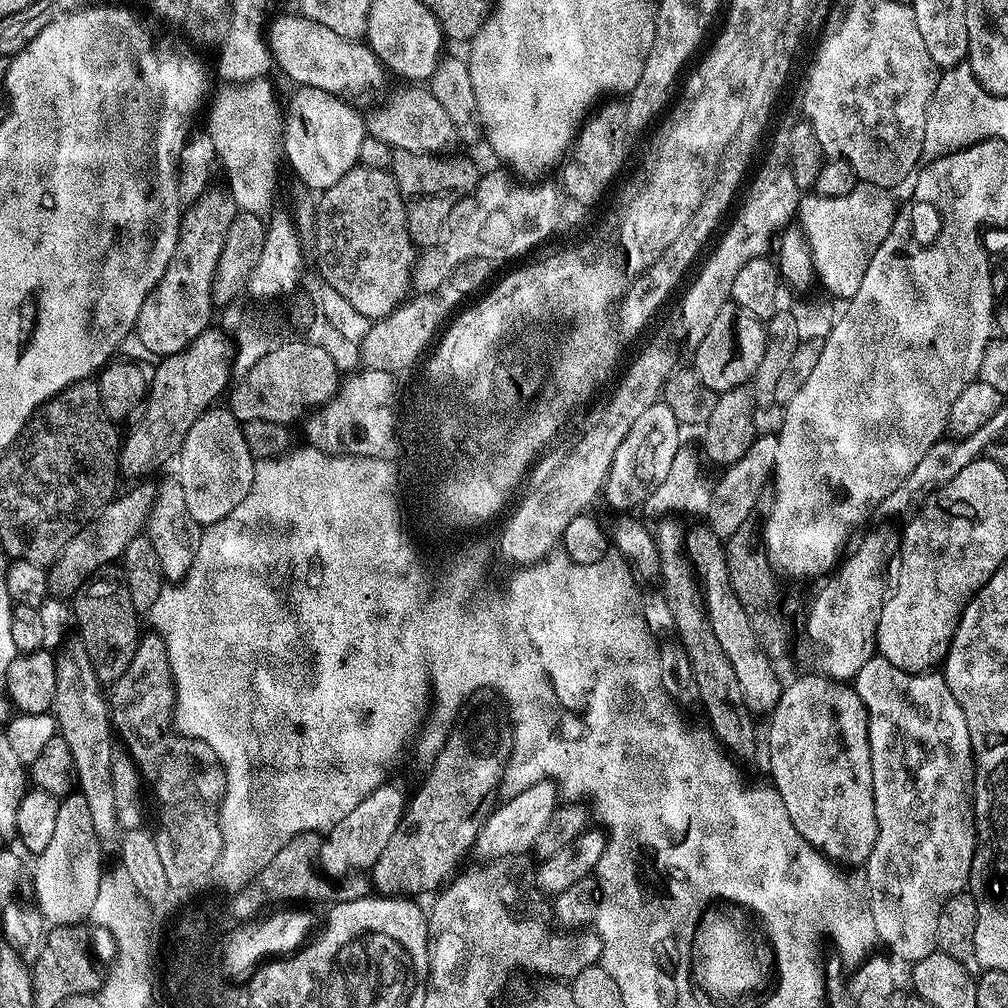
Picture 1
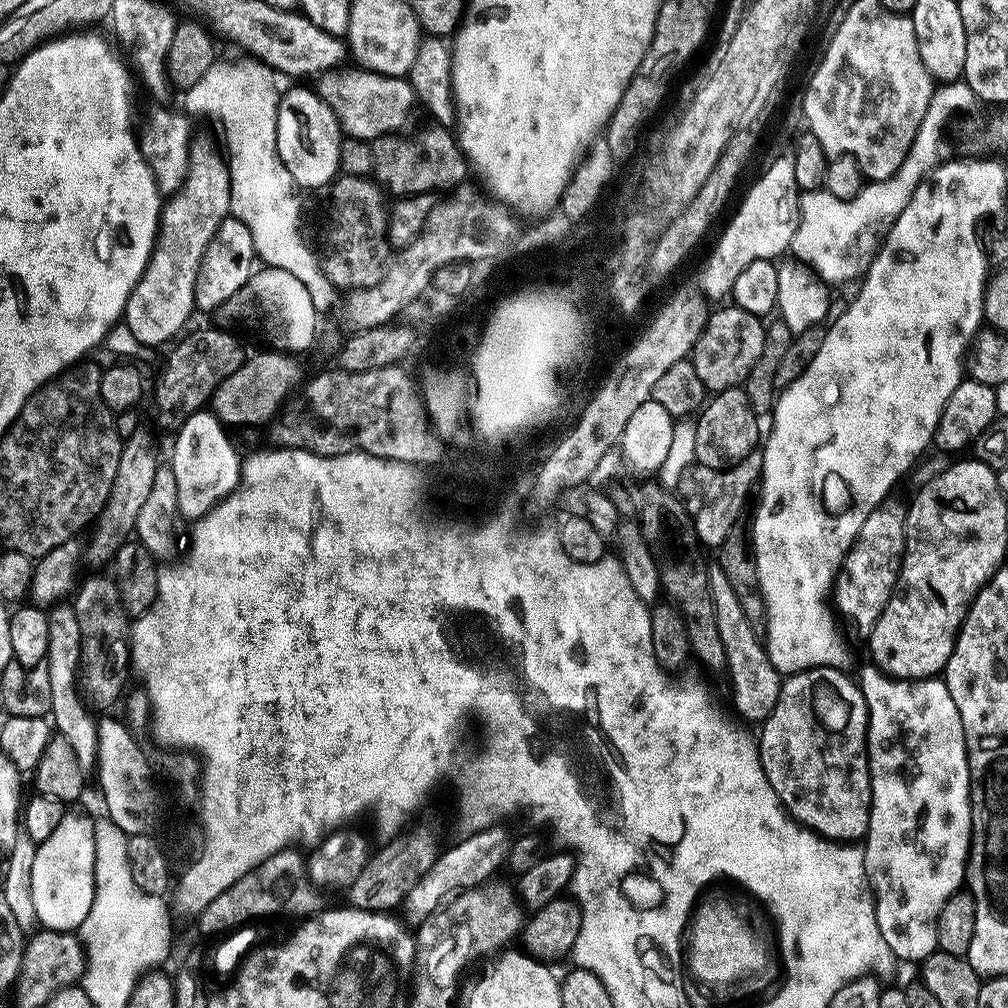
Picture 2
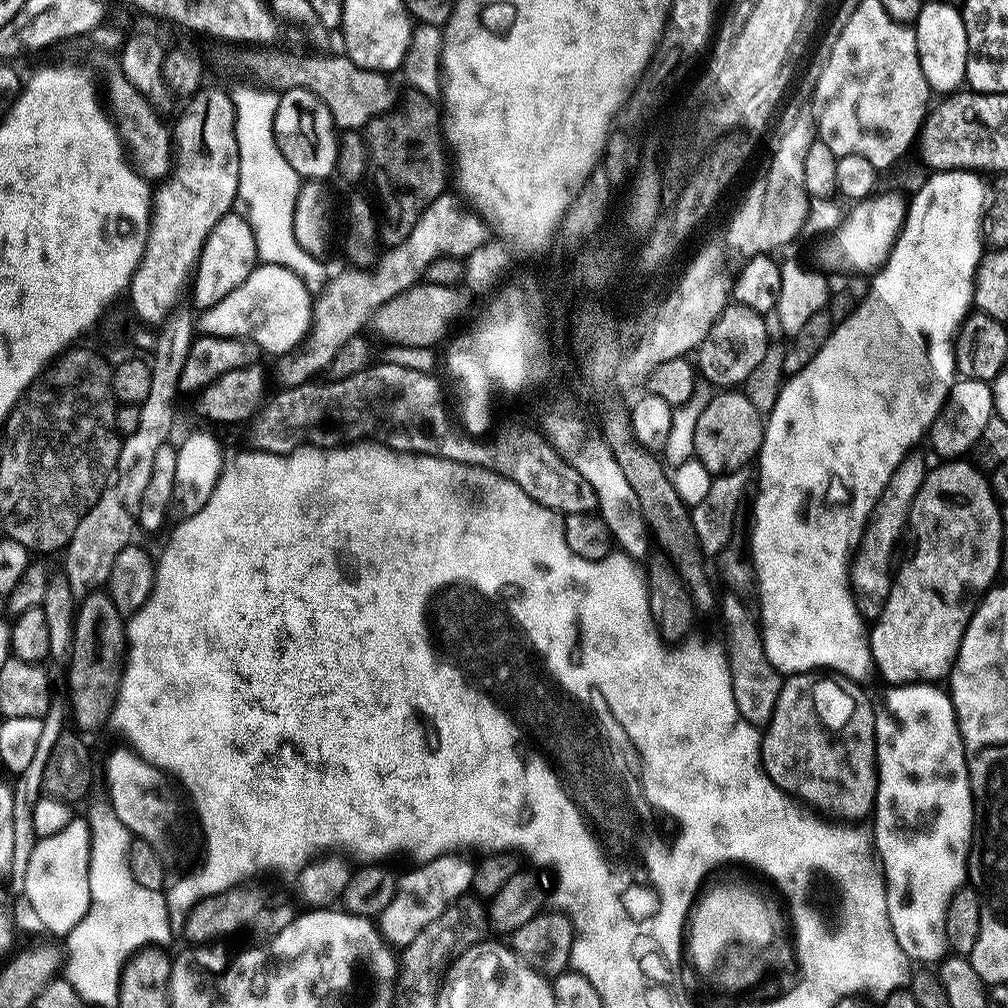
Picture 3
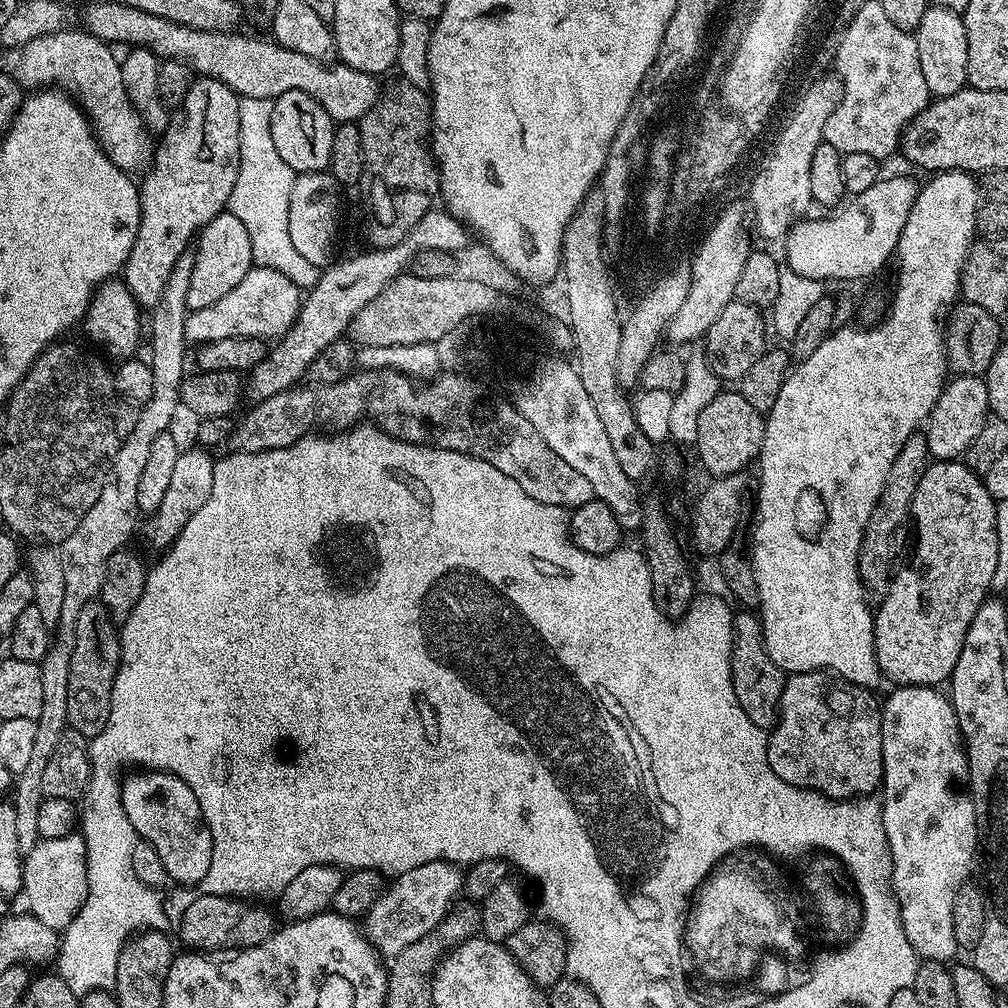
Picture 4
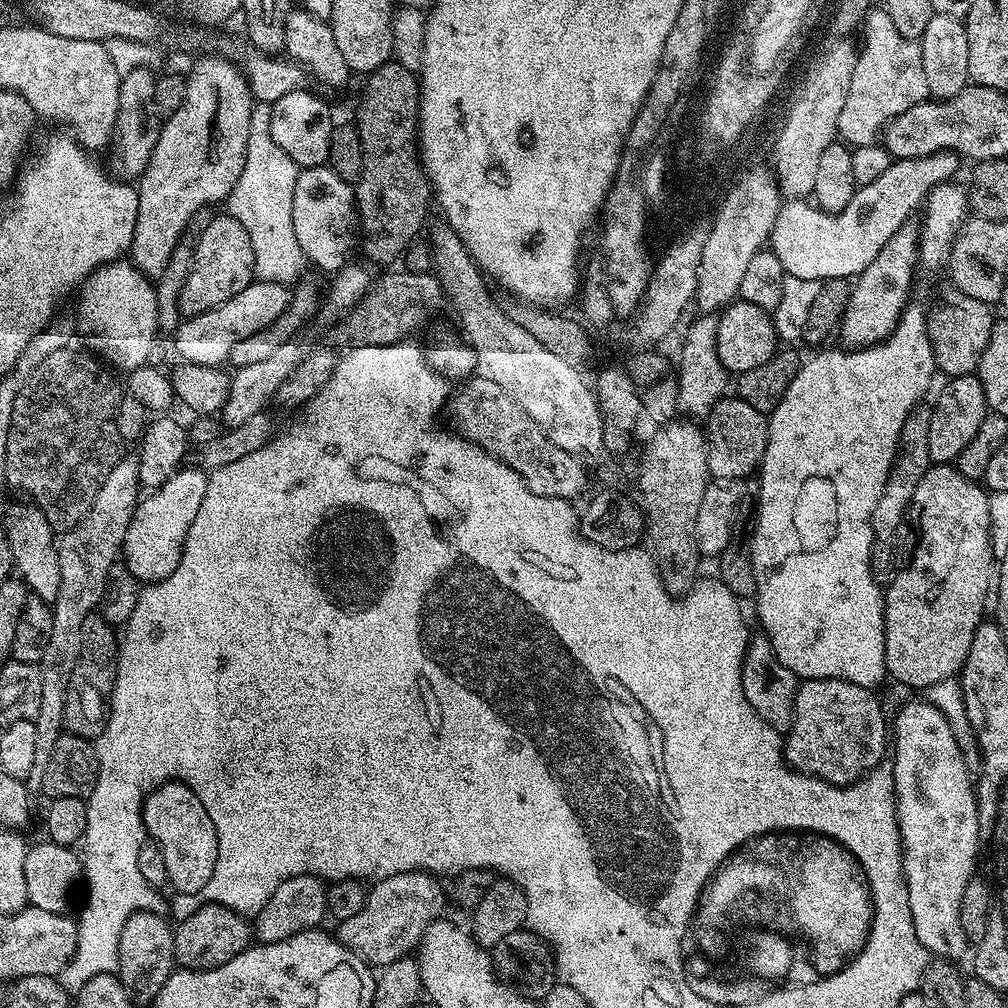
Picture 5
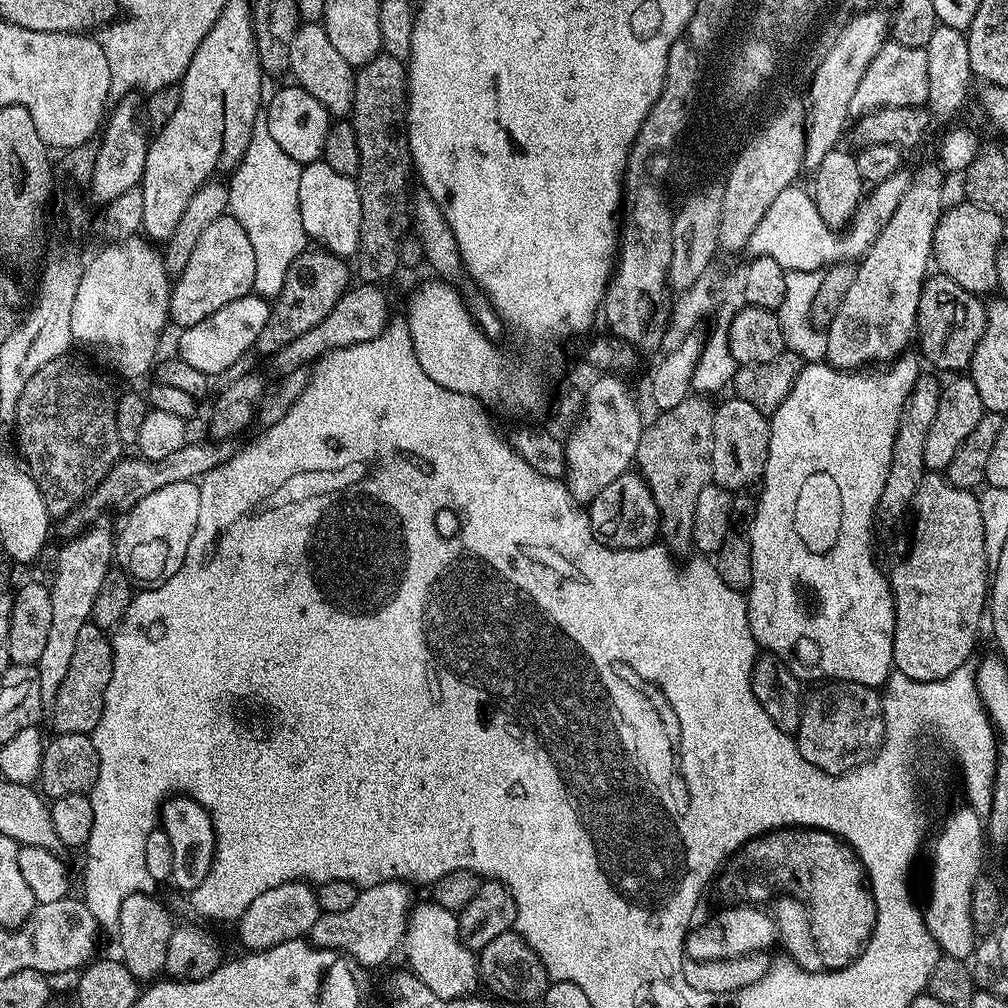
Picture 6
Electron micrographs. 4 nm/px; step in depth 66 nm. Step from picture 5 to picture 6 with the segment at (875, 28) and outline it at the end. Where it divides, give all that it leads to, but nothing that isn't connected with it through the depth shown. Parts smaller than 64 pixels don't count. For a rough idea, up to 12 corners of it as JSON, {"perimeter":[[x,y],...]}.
{"perimeter":[[886,42],[850,113],[927,105],[924,49]]}

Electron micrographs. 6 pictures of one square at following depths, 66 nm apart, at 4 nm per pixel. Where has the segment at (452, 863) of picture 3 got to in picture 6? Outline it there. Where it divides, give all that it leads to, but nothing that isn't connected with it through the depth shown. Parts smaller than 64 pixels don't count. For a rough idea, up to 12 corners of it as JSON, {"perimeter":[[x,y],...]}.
{"perimeter":[[403,880],[321,914],[311,943],[364,970],[403,945],[414,907]]}

